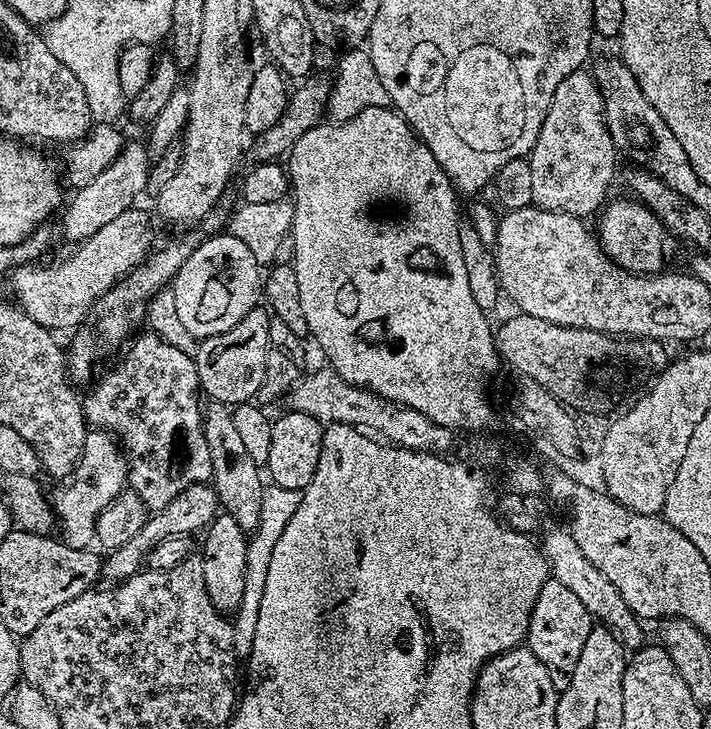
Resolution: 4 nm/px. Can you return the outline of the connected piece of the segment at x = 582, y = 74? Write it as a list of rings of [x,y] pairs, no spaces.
[[[586,70],[566,74],[566,78],[558,82],[558,90],[554,90],[554,98],[550,98],[550,110],[546,110],[542,130],[538,130],[538,138],[527,157],[534,190],[532,204],[542,210],[581,218],[588,218],[591,212],[599,213],[602,205],[609,199],[608,187],[616,176],[616,160],[618,161],[618,153],[610,138],[604,111],[604,95],[596,85],[596,80]]]

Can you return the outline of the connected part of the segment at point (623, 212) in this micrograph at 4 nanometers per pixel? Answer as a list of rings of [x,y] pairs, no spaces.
[[[635,199],[616,200],[603,205],[599,213],[600,232],[598,228],[598,239],[604,253],[627,272],[638,272],[641,274],[656,274],[665,267],[664,247],[670,243],[670,237],[664,231],[662,222],[644,204]]]

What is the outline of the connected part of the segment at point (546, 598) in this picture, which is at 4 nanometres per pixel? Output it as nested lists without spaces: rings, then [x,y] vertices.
[[[548,579],[538,594],[538,602],[534,602],[534,610],[530,614],[526,646],[546,666],[550,674],[550,682],[554,682],[557,693],[564,692],[570,686],[570,678],[574,674],[574,666],[578,666],[578,658],[582,655],[582,646],[586,646],[586,638],[594,626],[592,615],[582,606],[582,602],[562,582]]]

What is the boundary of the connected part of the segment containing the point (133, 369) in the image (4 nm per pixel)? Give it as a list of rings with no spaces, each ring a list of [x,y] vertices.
[[[151,330],[141,331],[127,345],[120,358],[100,381],[97,379],[87,389],[88,397],[85,395],[82,400],[84,418],[93,429],[111,434],[123,445],[128,461],[127,483],[131,491],[136,492],[138,498],[142,498],[145,508],[159,510],[165,508],[174,498],[178,498],[178,494],[182,494],[186,486],[202,484],[212,478],[196,361],[189,353],[178,350],[178,346],[170,346],[170,342],[166,342]]]

